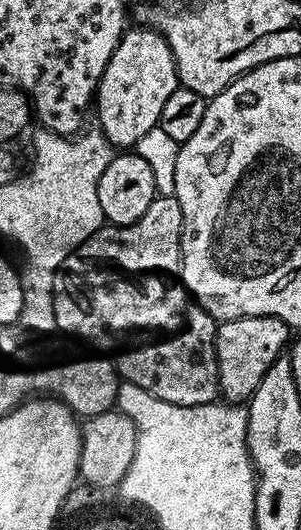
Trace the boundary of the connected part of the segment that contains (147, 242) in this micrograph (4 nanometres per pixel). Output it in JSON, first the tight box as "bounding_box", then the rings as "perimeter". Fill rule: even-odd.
{"bounding_box":[54,195,220,407],"perimeter":[[[159,195],[154,198],[152,207],[136,219],[136,223],[131,225],[103,224],[101,229],[97,229],[92,236],[80,247],[76,247],[64,259],[57,273],[54,274],[54,324],[59,330],[63,329],[71,338],[83,337],[86,341],[91,341],[95,350],[109,355],[114,368],[118,370],[118,376],[125,383],[136,383],[136,387],[144,387],[156,399],[164,399],[164,403],[176,403],[184,407],[196,407],[197,405],[208,405],[217,402],[220,397],[218,388],[218,356],[216,355],[216,335],[218,325],[212,315],[202,308],[189,293],[186,292],[185,285],[182,284],[179,274],[182,271],[182,212],[180,203],[173,195]]]}

